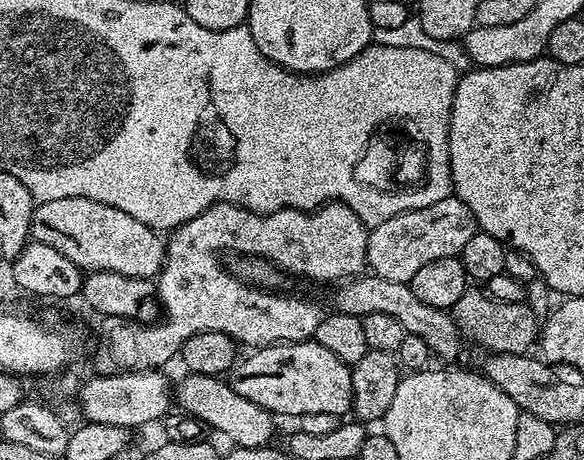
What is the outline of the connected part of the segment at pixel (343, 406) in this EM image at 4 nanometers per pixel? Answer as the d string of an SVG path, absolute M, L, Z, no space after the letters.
M315 341L302 343L274 343L260 345L253 355L248 355L235 362L230 370L230 382L234 393L262 405L262 409L271 411L273 416L289 415L295 417L302 413L334 413L344 417L352 409L352 368L347 363L338 361L330 349L322 349Z

